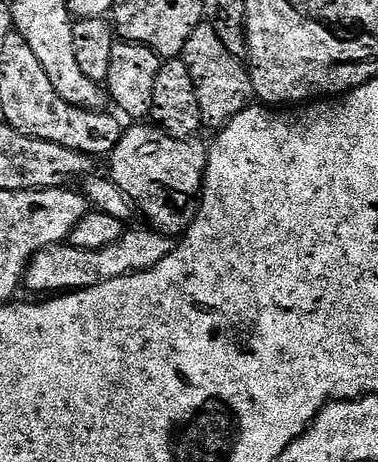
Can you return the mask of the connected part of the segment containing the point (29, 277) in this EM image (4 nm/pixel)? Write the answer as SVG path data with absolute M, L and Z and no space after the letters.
M124 230L121 241L113 241L105 249L90 251L77 249L70 245L56 245L38 251L27 265L27 272L23 275L22 286L31 291L47 291L43 293L66 293L89 289L93 285L101 285L105 281L113 281L117 277L132 275L135 271L153 269L157 258L155 252L156 232Z

